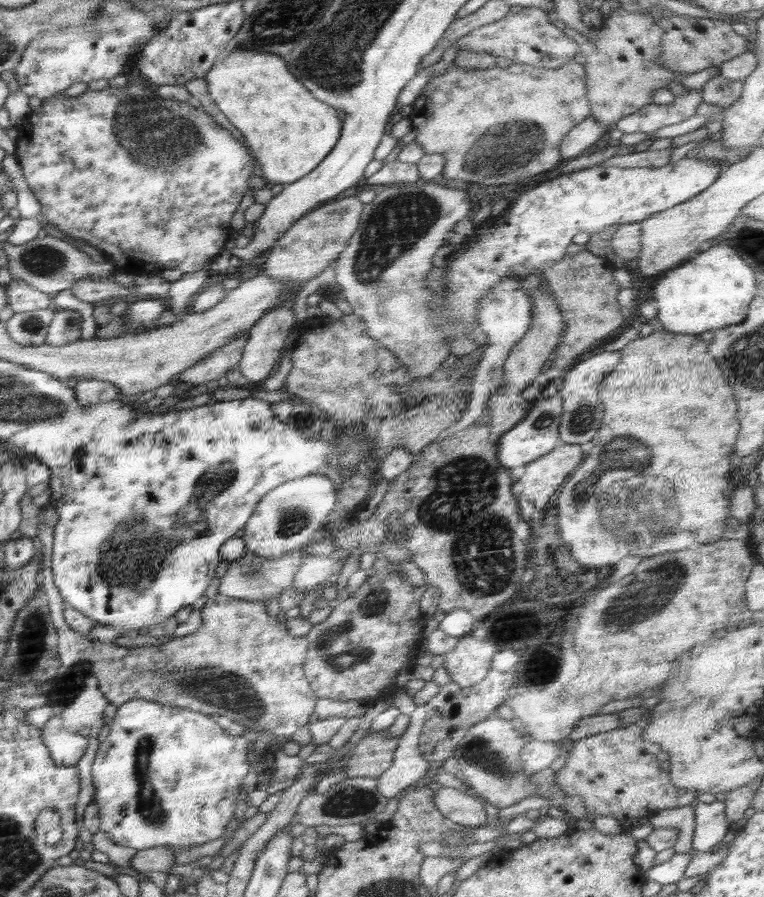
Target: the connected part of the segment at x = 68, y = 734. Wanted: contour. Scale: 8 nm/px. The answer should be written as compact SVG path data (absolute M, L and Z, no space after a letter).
M55 715L42 726L42 741L50 750L54 764L76 765L86 752L89 737L68 730L62 725L62 719Z

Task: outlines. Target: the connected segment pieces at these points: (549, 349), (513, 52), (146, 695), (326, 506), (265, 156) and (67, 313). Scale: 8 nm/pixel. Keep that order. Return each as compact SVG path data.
M544 283L540 288L526 288L526 291L530 293L532 303L534 303L532 324L530 324L528 332L522 336L522 339L516 342L516 346L512 346L512 351L506 363L504 363L504 376L502 379L504 385L499 387L488 399L487 406L488 412L490 412L488 425L491 426L494 441L504 432L508 432L510 428L514 428L528 414L528 408L531 408L533 402L524 399L522 392L528 386L532 386L535 378L540 376L544 366L550 362L550 355L557 350L564 327L567 326L559 305L556 304L554 296L548 292Z
M523 7L521 12L508 13L499 21L478 27L458 39L454 44L458 50L478 50L492 56L502 56L515 64L532 65L537 68L556 69L574 61L581 54L580 44L570 40L563 30L556 27L548 12L538 7Z
M216 595L207 599L201 609L203 622L200 628L187 636L173 636L159 646L137 648L96 640L96 654L102 654L102 658L92 663L92 671L98 678L99 690L109 703L117 707L134 699L156 701L164 706L176 705L217 717L227 716L246 728L254 728L258 732L270 731L275 738L289 740L296 730L309 724L317 702L317 696L304 676L308 640L306 637L290 636L284 623L267 614L265 605L261 601Z
M312 473L289 480L266 493L243 526L241 540L248 552L261 558L281 558L309 544L336 506L336 489L325 474Z
M233 48L228 49L219 58L218 62L213 66L213 68L204 76L208 83L208 93L214 100L214 103L218 106L220 111L219 116L224 117L232 122L233 127L240 130L243 138L246 138L246 143L248 150L250 150L251 156L254 158L255 165L258 167L258 174L262 178L266 179L269 183L275 184L292 184L296 180L300 180L302 176L306 176L310 171L314 170L326 155L334 148L339 140L343 123L337 116L337 110L330 107L328 104L322 103L320 100L314 98L290 72L287 70L284 60L280 58L280 55L270 54L270 52L258 52L256 50L248 50L248 48Z
M63 309L55 312L50 330L47 332L46 343L49 346L65 346L78 342L82 338L82 315L78 310Z

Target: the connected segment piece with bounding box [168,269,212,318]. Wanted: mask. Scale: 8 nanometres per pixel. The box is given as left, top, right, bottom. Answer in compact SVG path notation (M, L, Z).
M198 270L193 273L184 274L180 280L170 282L168 289L168 300L172 307L172 312L181 315L181 318L187 314L187 304L193 295L200 292L212 274L209 270Z

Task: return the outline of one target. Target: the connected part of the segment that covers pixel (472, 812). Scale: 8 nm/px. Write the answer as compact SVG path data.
M442 787L434 792L436 809L454 823L467 827L484 826L486 808L484 803L472 796L452 787Z

